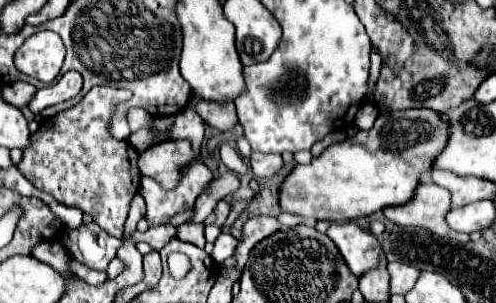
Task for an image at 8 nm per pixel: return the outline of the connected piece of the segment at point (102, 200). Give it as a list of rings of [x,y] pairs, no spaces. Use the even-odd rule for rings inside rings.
[[[94,86],[74,108],[40,122],[38,132],[30,136],[30,146],[24,148],[22,162],[18,164],[18,170],[38,190],[90,214],[92,220],[114,238],[122,238],[130,200],[140,188],[136,148],[108,134],[108,120],[114,106],[128,100],[128,96],[132,96],[128,90]]]

